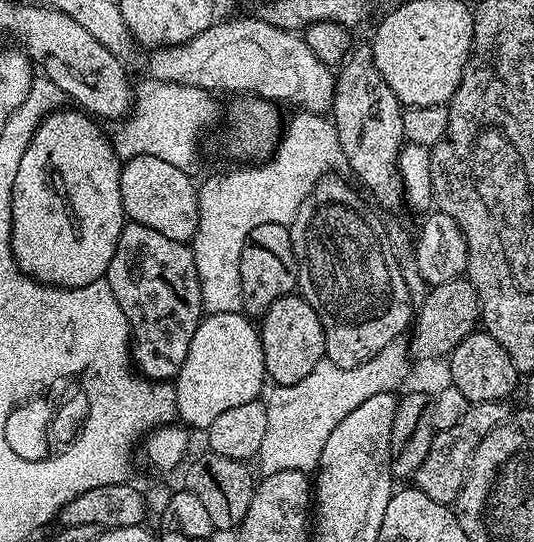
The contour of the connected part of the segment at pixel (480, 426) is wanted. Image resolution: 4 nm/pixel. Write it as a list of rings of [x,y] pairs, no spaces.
[[[478,401],[470,404],[467,415],[463,415],[463,419],[455,423],[455,427],[436,430],[429,454],[412,476],[412,484],[419,491],[423,491],[423,495],[435,499],[435,503],[452,506],[463,487],[465,476],[469,473],[469,466],[473,463],[473,456],[479,443],[483,443],[488,433],[510,417],[511,409],[508,409],[507,406],[505,401]]]

